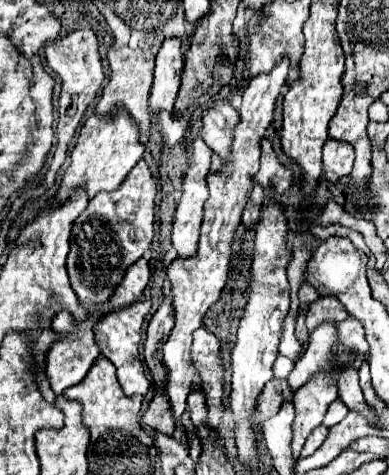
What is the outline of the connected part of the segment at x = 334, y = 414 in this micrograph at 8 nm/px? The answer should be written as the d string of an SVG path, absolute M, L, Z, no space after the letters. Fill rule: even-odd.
M336 400L336 402L328 408L328 412L326 412L326 416L324 416L324 422L326 422L326 424L328 424L328 428L330 428L330 426L338 424L346 414L348 414L348 408L346 408L346 406L342 406L342 402L340 402L340 400Z

